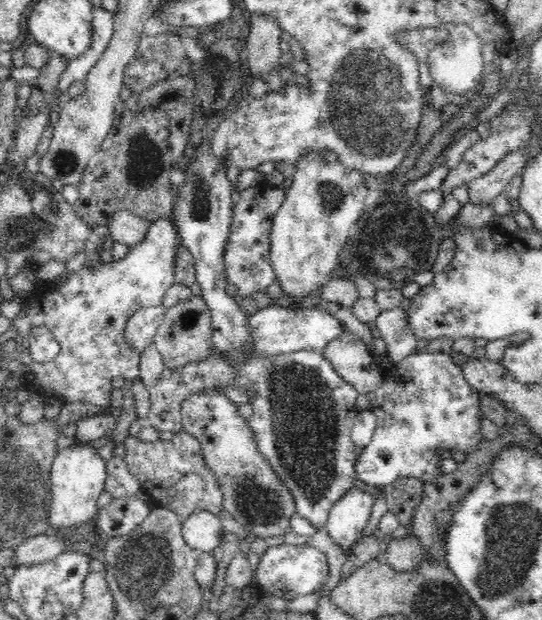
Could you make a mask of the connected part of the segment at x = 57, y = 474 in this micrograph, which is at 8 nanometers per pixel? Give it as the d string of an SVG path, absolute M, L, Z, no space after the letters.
M77 442L62 449L50 469L51 505L48 527L51 532L58 529L79 527L91 521L97 513L99 496L104 492L107 479L106 461L96 452L98 448L89 446L89 442Z

